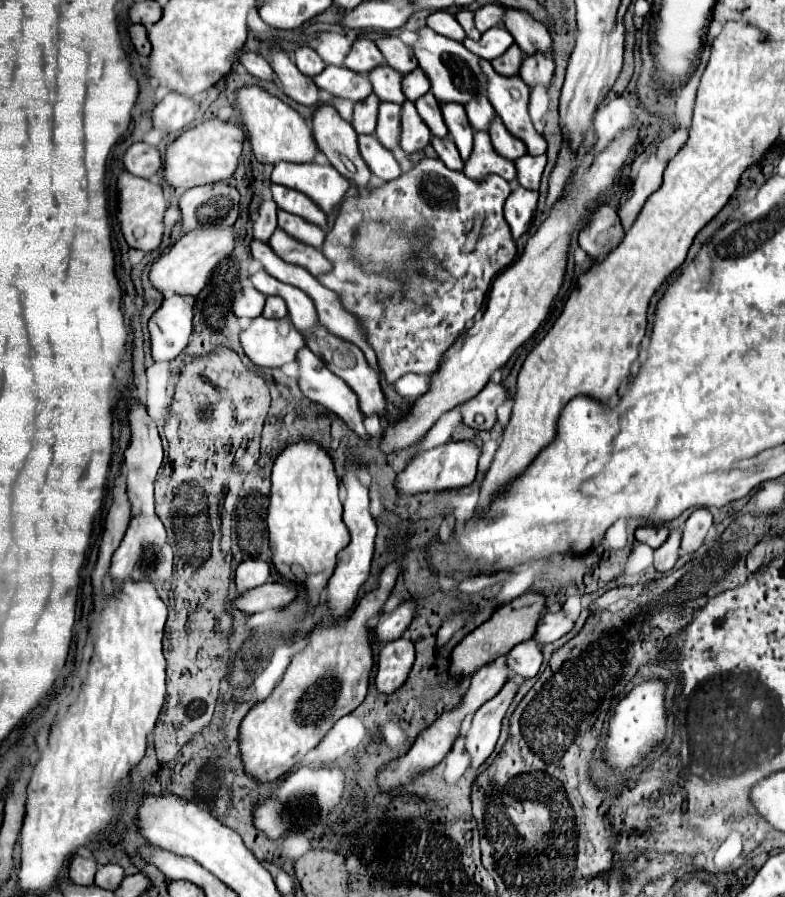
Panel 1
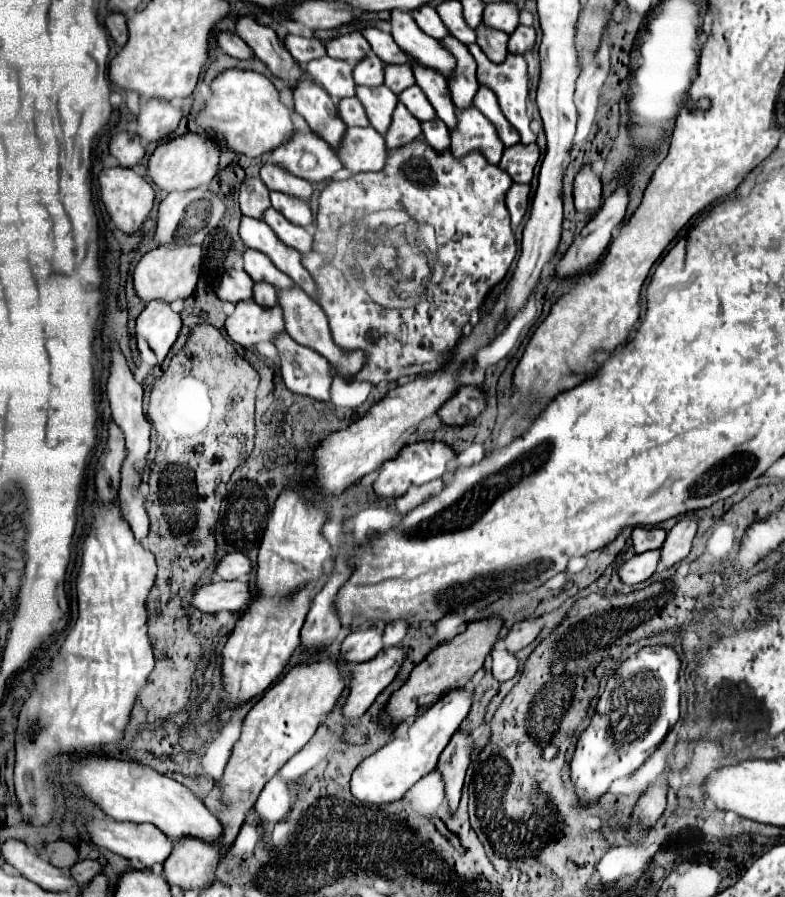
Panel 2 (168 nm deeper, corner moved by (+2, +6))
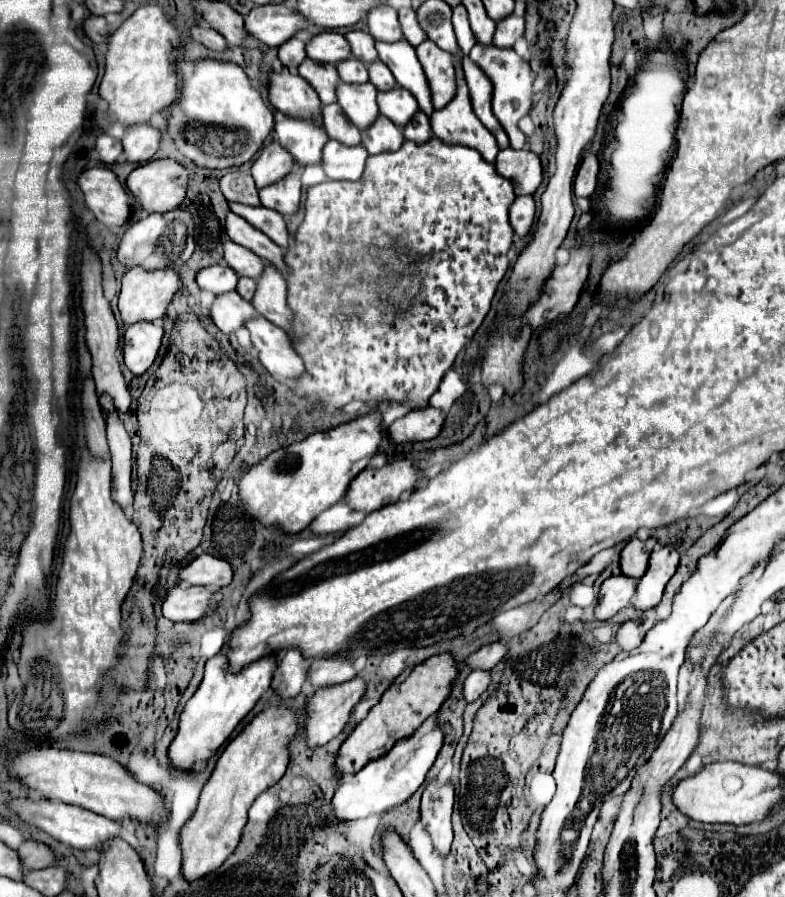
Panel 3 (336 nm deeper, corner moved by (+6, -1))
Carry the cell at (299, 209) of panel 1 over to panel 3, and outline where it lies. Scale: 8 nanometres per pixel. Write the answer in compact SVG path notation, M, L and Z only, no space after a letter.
M273 140L259 152L257 160L251 166L251 176L257 188L263 188L281 180L285 174L293 170L293 166L295 166L293 156L289 156L289 152L285 152L285 148L281 148Z

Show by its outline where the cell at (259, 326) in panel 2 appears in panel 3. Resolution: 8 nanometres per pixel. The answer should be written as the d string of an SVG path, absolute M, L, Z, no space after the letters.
M225 292L225 296L215 296L215 302L209 312L215 326L225 334L233 334L245 324L245 320L259 316L257 310L237 292Z

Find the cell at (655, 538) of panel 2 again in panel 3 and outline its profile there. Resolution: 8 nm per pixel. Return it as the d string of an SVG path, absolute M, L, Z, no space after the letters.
M633 538L627 542L627 546L623 548L621 556L619 556L619 568L621 574L631 576L631 578L641 578L645 574L647 562L649 562L649 554L653 550L653 546L657 544L655 538L649 538L645 542Z

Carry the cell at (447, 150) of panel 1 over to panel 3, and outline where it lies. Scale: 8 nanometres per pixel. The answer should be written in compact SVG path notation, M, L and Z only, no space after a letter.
M417 112L413 116L413 120L403 128L403 136L405 140L413 140L417 144L423 144L431 138L431 126L429 126L429 118L425 116L425 112Z

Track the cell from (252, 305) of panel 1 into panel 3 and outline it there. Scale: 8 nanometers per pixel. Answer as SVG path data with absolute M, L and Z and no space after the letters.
M221 264L207 266L207 268L201 268L197 272L197 284L199 284L199 288L211 290L215 296L223 294L223 292L235 290L237 278L239 276L229 266L221 266Z

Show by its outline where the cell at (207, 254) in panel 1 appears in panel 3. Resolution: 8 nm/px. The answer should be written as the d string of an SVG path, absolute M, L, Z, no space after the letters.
M129 268L121 280L121 292L119 292L119 314L123 320L123 328L127 328L133 322L139 320L159 320L165 314L165 308L169 306L173 294L181 286L179 272L175 268L163 268L163 270L143 270L143 268Z

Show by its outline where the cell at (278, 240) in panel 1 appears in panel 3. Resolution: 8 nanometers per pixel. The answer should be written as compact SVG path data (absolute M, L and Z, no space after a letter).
M229 204L229 208L231 212L243 216L251 226L267 234L281 248L289 246L289 234L287 234L283 216L279 212L273 212L271 208L265 208L265 206L247 206L247 204Z

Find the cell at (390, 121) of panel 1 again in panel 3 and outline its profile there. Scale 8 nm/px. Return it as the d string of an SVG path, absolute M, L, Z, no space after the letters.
M371 82L365 84L345 84L337 86L337 104L343 108L345 116L359 128L369 128L377 114L377 88Z

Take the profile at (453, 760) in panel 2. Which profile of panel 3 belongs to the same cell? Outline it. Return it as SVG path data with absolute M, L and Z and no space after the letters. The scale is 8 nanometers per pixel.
M433 780L421 800L421 822L431 836L433 850L439 856L449 854L453 830L451 830L451 812L453 812L453 786L447 782L437 786Z

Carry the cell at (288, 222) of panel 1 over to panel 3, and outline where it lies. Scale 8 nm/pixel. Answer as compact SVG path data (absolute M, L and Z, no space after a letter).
M297 166L289 176L285 176L285 180L279 180L277 184L269 184L269 188L261 188L259 190L261 204L281 214L297 212L301 200L301 174L303 168Z

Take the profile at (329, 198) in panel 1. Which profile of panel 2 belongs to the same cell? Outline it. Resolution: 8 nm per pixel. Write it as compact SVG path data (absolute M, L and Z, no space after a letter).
M295 133L291 141L271 153L269 163L279 165L291 175L307 179L309 183L331 181L333 175L343 169L337 153L315 133Z

